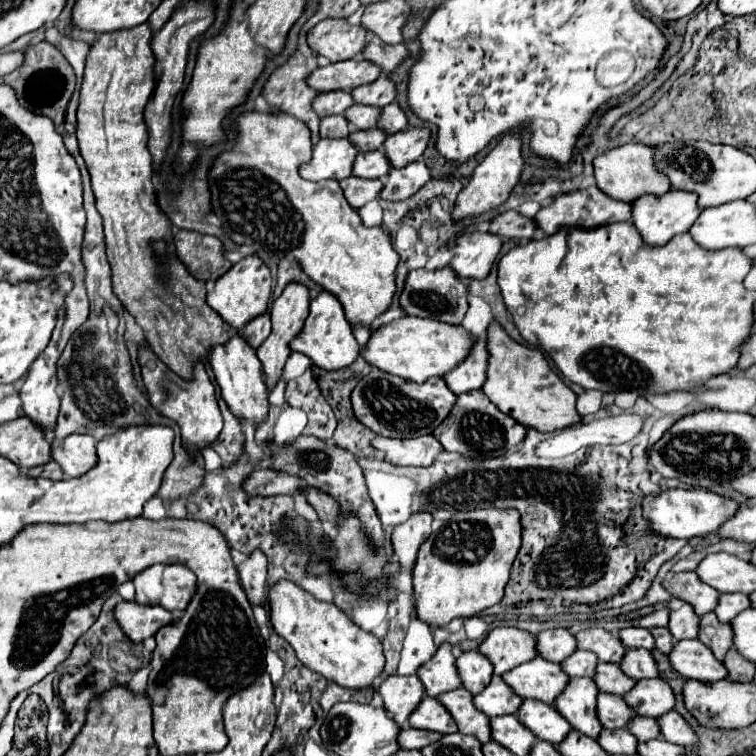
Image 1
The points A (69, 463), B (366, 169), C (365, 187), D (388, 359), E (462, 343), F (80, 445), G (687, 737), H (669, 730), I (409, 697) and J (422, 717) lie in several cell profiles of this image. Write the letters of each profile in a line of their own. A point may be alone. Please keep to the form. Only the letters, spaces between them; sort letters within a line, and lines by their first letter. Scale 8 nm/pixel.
A F
B
C
D E
G H
I
J

